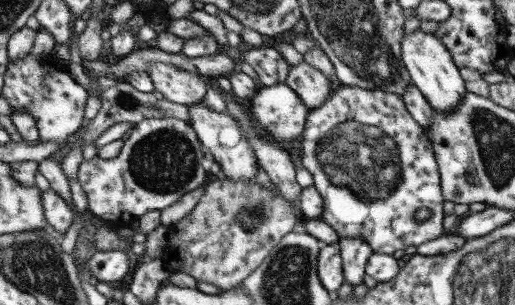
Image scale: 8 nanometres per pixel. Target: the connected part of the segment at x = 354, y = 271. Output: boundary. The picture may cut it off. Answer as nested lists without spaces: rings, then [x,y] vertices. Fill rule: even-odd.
[[[359,236],[341,237],[338,243],[342,247],[346,282],[352,287],[363,283],[364,265],[372,249]]]

